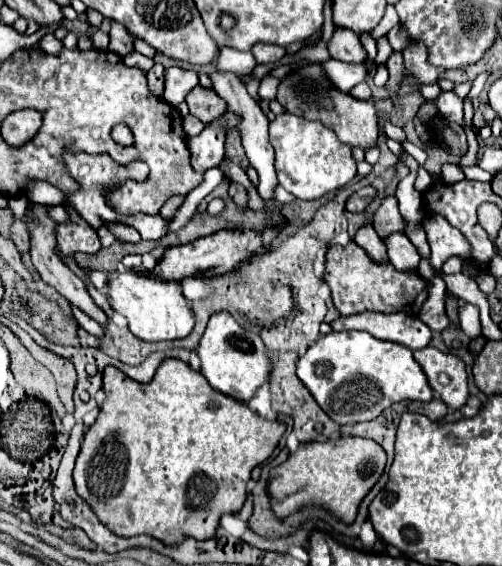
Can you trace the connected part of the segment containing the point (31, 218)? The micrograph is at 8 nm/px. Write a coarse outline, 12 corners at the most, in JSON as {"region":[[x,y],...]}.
{"region":[[31,205],[25,225],[41,279],[107,325],[85,283],[59,259],[49,205]]}

